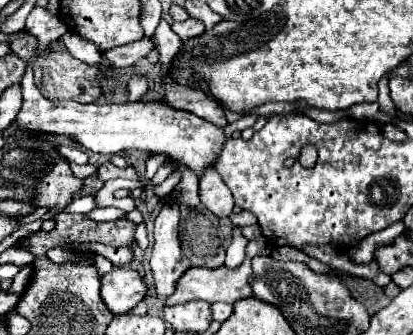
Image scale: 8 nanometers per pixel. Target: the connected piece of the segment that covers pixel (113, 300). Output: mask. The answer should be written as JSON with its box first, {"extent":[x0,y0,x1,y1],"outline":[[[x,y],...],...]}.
{"extent":[101,267,147,315],"outline":[[[113,267],[111,273],[101,277],[101,299],[103,299],[103,303],[109,307],[109,311],[113,315],[129,313],[139,301],[143,301],[145,295],[147,295],[147,283],[141,279],[141,275],[135,269]]]}

